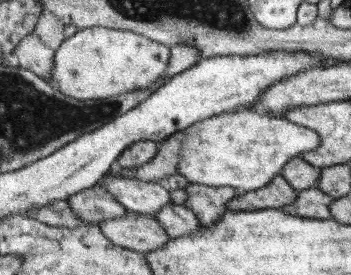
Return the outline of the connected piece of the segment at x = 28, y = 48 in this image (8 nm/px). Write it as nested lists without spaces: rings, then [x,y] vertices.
[[[28,33],[20,45],[16,47],[16,53],[18,57],[18,65],[22,69],[28,69],[28,71],[34,71],[38,77],[42,77],[46,83],[48,79],[52,77],[52,69],[54,69],[54,53],[50,47],[46,47],[36,35]]]

